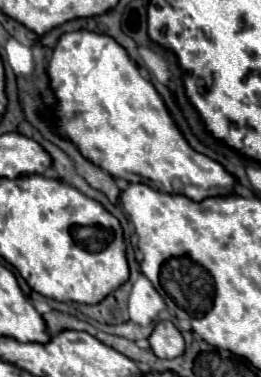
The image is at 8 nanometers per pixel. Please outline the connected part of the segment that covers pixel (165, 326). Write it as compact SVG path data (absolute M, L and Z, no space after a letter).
M158 321L154 331L148 337L150 349L156 357L162 359L174 359L184 353L184 339L180 331L170 321Z

